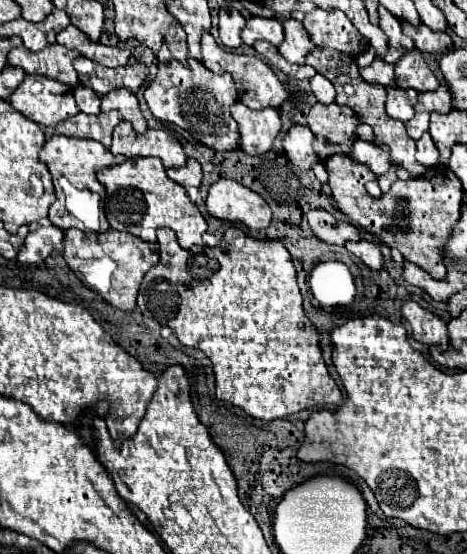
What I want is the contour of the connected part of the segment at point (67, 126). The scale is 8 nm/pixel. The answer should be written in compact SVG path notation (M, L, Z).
M108 111L100 115L78 113L72 119L58 123L56 133L64 137L74 137L74 139L94 139L94 141L100 141L104 147L110 147L112 131L120 121L122 119L118 111Z

